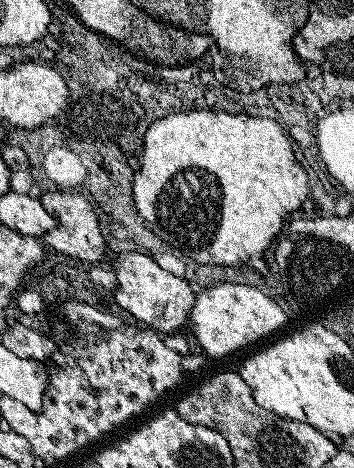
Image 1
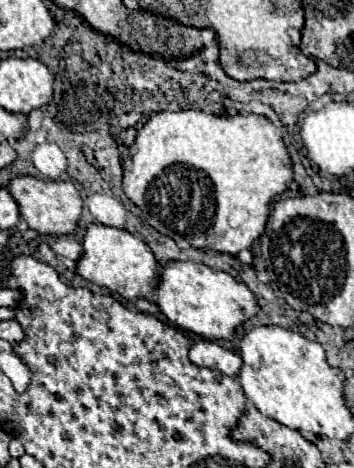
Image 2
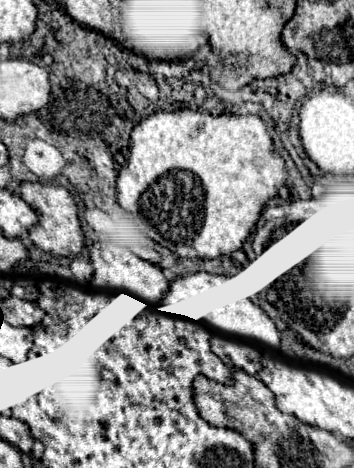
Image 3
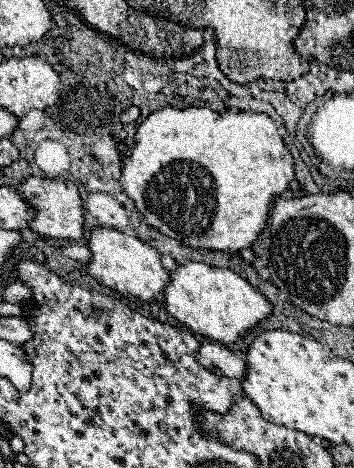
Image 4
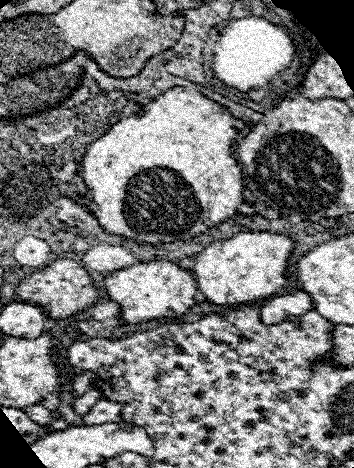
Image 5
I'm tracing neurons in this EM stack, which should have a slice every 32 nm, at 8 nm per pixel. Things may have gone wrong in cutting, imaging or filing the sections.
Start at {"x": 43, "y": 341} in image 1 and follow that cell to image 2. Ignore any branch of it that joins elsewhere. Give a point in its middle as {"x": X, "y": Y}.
{"x": 9, "y": 330}

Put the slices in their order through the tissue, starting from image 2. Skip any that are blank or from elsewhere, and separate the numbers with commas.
2, 5, 4, 3, 1

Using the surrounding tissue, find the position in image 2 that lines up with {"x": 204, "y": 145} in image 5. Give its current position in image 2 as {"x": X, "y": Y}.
{"x": 253, "y": 180}

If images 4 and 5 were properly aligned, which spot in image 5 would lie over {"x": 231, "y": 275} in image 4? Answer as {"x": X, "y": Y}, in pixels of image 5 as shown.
{"x": 245, "y": 234}

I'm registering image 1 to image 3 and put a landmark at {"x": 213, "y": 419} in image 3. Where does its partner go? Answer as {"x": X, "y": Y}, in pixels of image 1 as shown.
{"x": 190, "y": 414}

